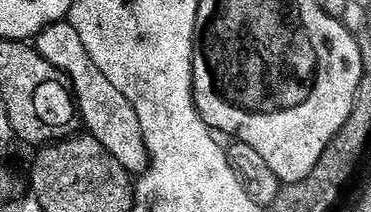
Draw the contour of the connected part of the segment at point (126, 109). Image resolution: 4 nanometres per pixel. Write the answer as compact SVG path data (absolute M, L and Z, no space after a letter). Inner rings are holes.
M70 22L54 24L35 37L33 47L39 51L41 58L57 66L57 70L61 70L70 80L71 90L75 93L77 116L87 127L84 128L86 135L97 138L97 142L101 142L101 146L105 146L105 150L109 150L109 154L113 154L113 158L117 158L117 162L121 162L128 172L140 173L149 162L141 118L137 118L137 110L133 110L129 98L125 98L125 94L121 94L121 90L117 90L117 86L113 86L101 70L97 70L97 62L89 58L89 50L85 50L85 42L81 42L77 30L73 30Z

